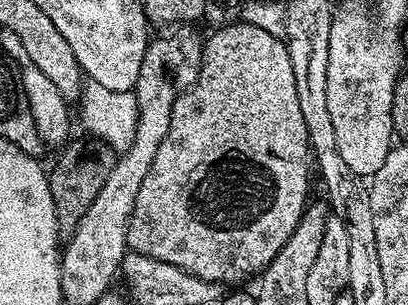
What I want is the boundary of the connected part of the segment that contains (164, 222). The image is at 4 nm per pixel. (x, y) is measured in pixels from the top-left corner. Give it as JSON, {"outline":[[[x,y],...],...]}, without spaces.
{"outline":[[[244,21],[238,23],[229,23],[226,27],[221,27],[213,36],[204,40],[204,47],[202,49],[201,68],[197,75],[189,84],[184,88],[174,101],[173,108],[171,109],[170,128],[167,129],[167,135],[163,137],[162,144],[159,145],[158,152],[155,153],[155,159],[151,163],[150,172],[144,178],[139,188],[139,195],[135,197],[134,209],[130,214],[129,228],[126,231],[126,241],[128,243],[129,251],[138,251],[141,255],[147,257],[155,257],[155,261],[167,261],[167,265],[175,265],[184,271],[195,273],[195,277],[203,277],[203,281],[211,281],[212,283],[220,283],[222,285],[241,285],[244,279],[249,279],[256,276],[258,273],[264,271],[265,267],[271,260],[277,256],[279,249],[283,249],[283,245],[287,241],[287,237],[291,237],[291,233],[295,229],[295,225],[299,225],[302,213],[305,212],[307,204],[310,202],[309,196],[309,163],[311,167],[311,148],[309,145],[309,134],[307,133],[307,125],[303,125],[303,112],[299,109],[299,97],[295,93],[295,69],[291,69],[291,57],[285,48],[285,41],[282,36],[272,35],[267,33],[267,29],[259,29],[259,25],[251,25]]]}

